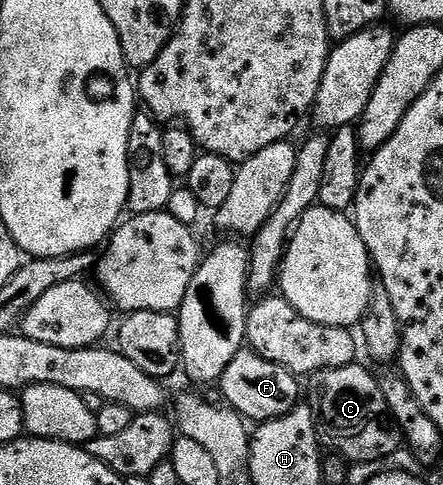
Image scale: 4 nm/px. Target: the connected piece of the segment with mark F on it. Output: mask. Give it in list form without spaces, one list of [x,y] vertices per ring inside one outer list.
[[[250,348],[240,350],[237,357],[229,364],[229,368],[225,368],[221,379],[222,386],[222,401],[255,424],[285,416],[301,402],[300,379],[285,368],[281,368],[281,364],[273,364],[257,356]]]

